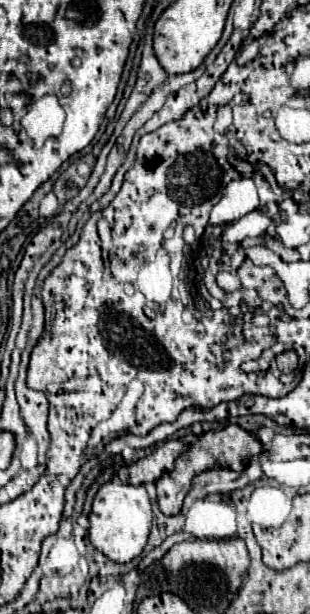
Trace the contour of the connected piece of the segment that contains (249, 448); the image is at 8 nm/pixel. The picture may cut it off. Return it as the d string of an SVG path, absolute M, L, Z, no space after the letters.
M226 425L220 431L210 431L210 433L200 435L198 443L190 445L188 451L176 459L174 469L164 473L156 481L160 511L164 515L180 513L186 491L190 491L190 479L194 479L194 475L198 475L198 471L210 471L210 467L230 467L232 471L242 471L242 467L246 467L248 459L256 457L260 453L264 453L264 445L250 431L242 429L240 425Z

